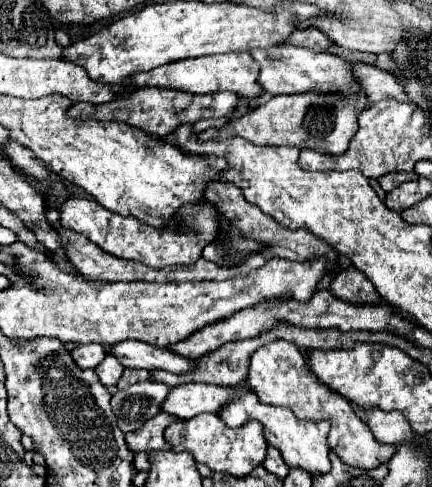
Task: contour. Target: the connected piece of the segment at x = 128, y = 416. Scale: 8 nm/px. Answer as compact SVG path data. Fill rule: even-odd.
M144 381L134 383L124 391L112 395L112 411L118 417L118 427L128 433L140 429L144 421L160 413L160 405L166 399L170 387L164 383Z

